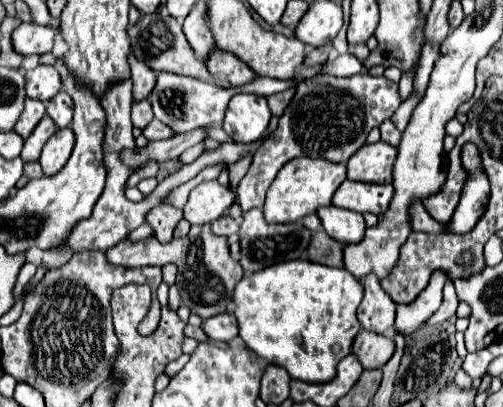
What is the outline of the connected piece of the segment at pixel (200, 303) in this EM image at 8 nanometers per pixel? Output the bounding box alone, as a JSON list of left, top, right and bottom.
[106,226,242,320]

